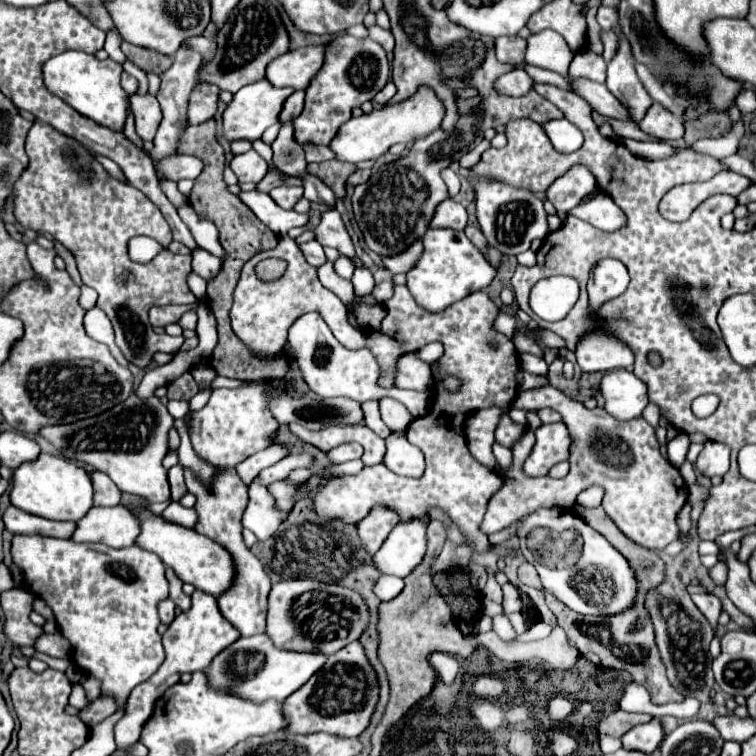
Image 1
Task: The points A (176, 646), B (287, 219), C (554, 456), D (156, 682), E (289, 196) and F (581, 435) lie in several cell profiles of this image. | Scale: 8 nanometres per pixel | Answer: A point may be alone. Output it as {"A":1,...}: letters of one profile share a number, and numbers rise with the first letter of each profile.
{"A":1,"B":2,"C":3,"D":1,"E":4,"F":5}

